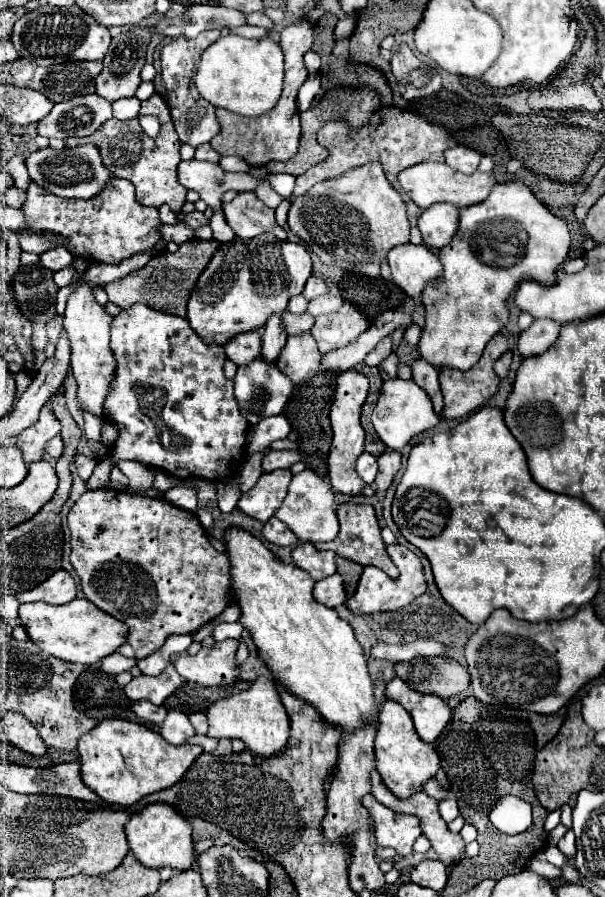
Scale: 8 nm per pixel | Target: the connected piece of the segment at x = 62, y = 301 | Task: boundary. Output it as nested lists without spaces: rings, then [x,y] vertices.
[[[69,285],[66,287],[62,287],[58,290],[57,298],[56,298],[56,312],[57,315],[63,315],[66,309],[66,304],[68,297],[72,293],[72,289],[74,289],[76,285]]]

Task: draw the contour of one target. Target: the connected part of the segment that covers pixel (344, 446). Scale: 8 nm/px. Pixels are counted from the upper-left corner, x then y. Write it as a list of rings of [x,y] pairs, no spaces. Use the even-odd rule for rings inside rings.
[[[342,371],[336,379],[336,393],[334,393],[334,401],[330,407],[330,425],[332,425],[332,447],[328,453],[328,477],[330,477],[330,485],[334,491],[338,493],[350,493],[350,495],[358,495],[366,483],[358,477],[354,465],[358,455],[364,451],[364,429],[360,425],[360,409],[362,403],[366,401],[368,395],[368,379],[356,371]]]

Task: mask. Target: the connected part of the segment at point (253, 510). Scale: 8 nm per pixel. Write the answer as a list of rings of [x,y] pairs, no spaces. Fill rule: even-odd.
[[[290,469],[262,473],[258,483],[248,493],[242,495],[242,499],[238,501],[238,509],[244,511],[248,517],[266,523],[274,515],[274,511],[282,505],[290,479],[292,479]]]

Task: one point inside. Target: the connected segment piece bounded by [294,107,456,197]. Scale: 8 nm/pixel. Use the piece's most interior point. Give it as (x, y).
(400, 139)

